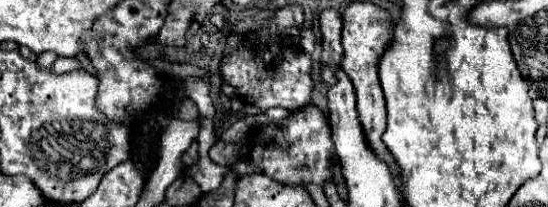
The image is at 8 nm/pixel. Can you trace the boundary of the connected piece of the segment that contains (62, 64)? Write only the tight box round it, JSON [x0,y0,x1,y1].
[51,57,81,74]

